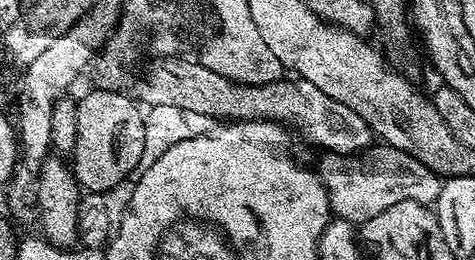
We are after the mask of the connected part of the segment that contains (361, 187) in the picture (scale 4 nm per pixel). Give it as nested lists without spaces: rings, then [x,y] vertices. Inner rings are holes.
[[[386,143],[365,148],[363,152],[351,156],[321,156],[324,157],[320,160],[318,175],[328,195],[331,215],[337,220],[349,220],[354,226],[364,224],[374,218],[374,214],[382,214],[382,210],[390,210],[394,202],[409,200],[435,205],[440,193],[441,177],[435,176],[426,166],[422,166],[418,158]]]

